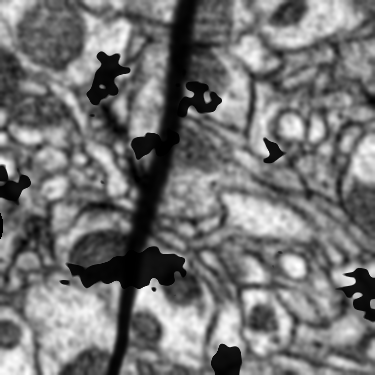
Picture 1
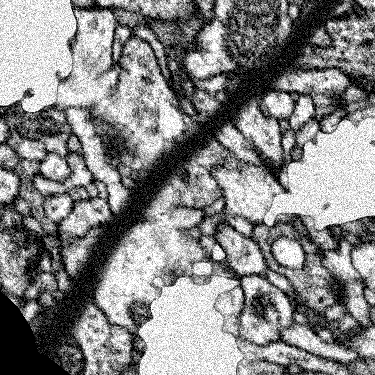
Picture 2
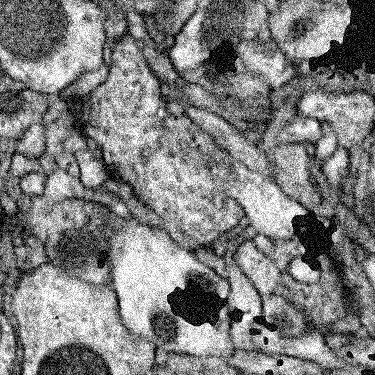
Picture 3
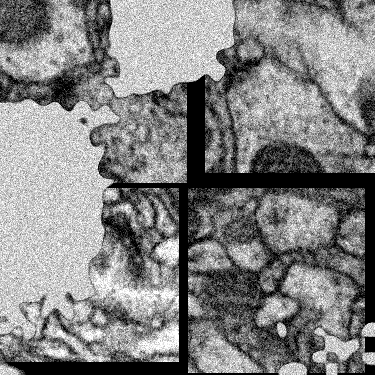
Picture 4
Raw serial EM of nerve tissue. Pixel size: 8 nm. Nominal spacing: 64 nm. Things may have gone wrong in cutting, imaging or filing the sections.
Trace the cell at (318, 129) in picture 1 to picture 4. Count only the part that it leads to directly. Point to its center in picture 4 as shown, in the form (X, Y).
(305, 349)

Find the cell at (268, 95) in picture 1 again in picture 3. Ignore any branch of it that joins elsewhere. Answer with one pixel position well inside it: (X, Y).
(293, 168)

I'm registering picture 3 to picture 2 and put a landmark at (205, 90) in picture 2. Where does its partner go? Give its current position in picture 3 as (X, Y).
(187, 78)

